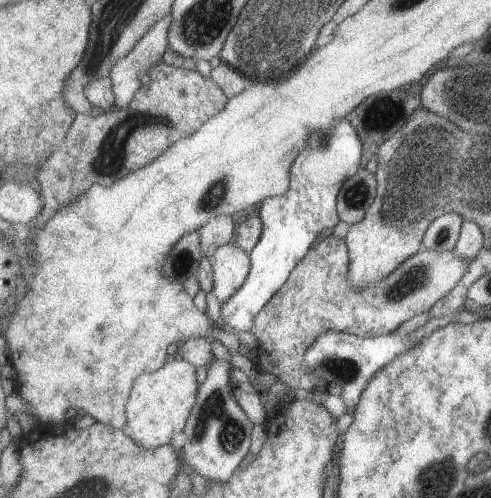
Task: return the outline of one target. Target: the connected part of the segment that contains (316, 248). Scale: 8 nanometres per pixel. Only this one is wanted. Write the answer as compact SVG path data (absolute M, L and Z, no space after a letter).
M327 235L321 242L313 244L309 254L291 272L285 286L253 320L251 333L259 342L255 361L257 371L274 374L294 389L326 389L329 382L315 372L309 374L304 363L307 351L321 334L349 332L361 338L389 334L403 322L428 312L441 298L449 296L469 272L473 260L475 257L457 256L454 249L437 252L422 248L387 278L355 288L349 282L350 252L346 239Z

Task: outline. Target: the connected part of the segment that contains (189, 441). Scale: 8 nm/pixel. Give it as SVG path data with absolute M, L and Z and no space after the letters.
M215 359L208 367L209 376L201 385L197 394L197 402L193 406L191 416L184 428L186 442L181 450L181 460L187 468L205 479L227 481L249 454L251 448L251 432L254 422L237 398L233 396L234 385L232 373L234 367L227 360Z

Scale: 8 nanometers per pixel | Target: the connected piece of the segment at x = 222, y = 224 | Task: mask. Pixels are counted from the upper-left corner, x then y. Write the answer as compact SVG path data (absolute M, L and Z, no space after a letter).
M215 216L198 230L201 234L201 248L207 258L214 258L217 248L229 244L235 236L234 220L232 216Z

